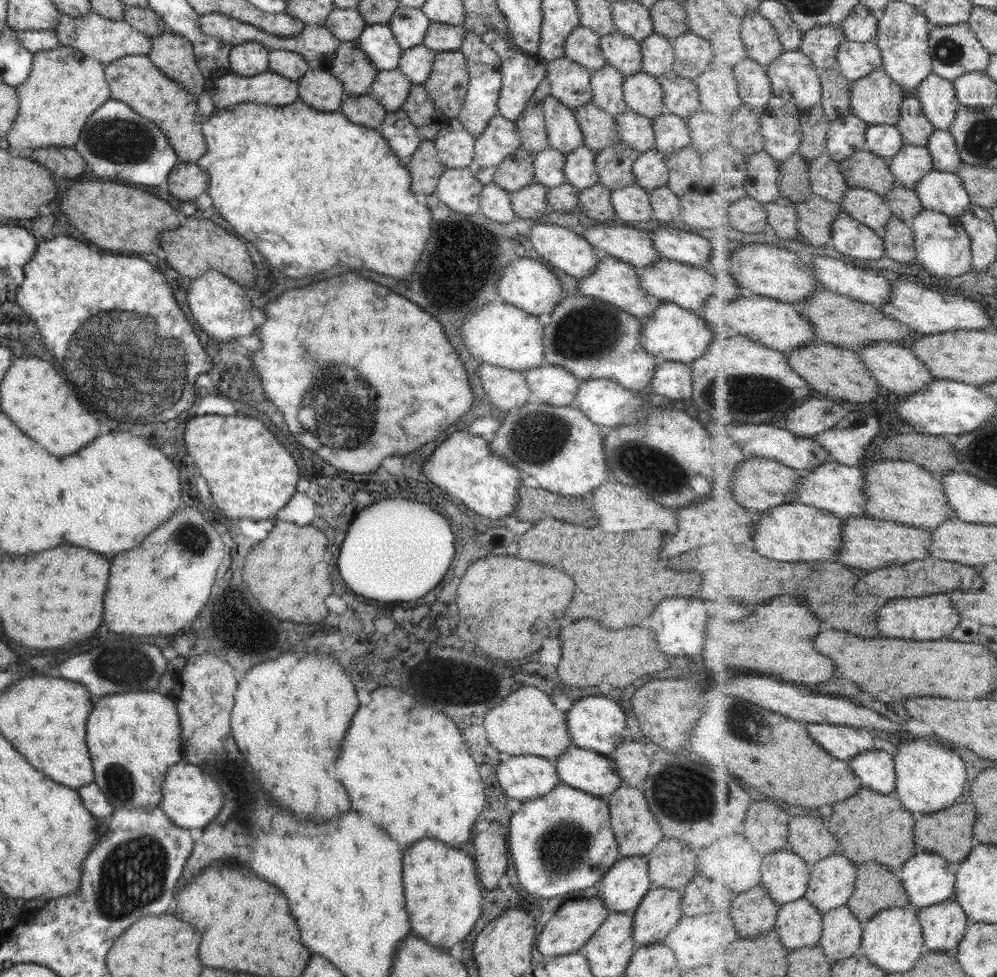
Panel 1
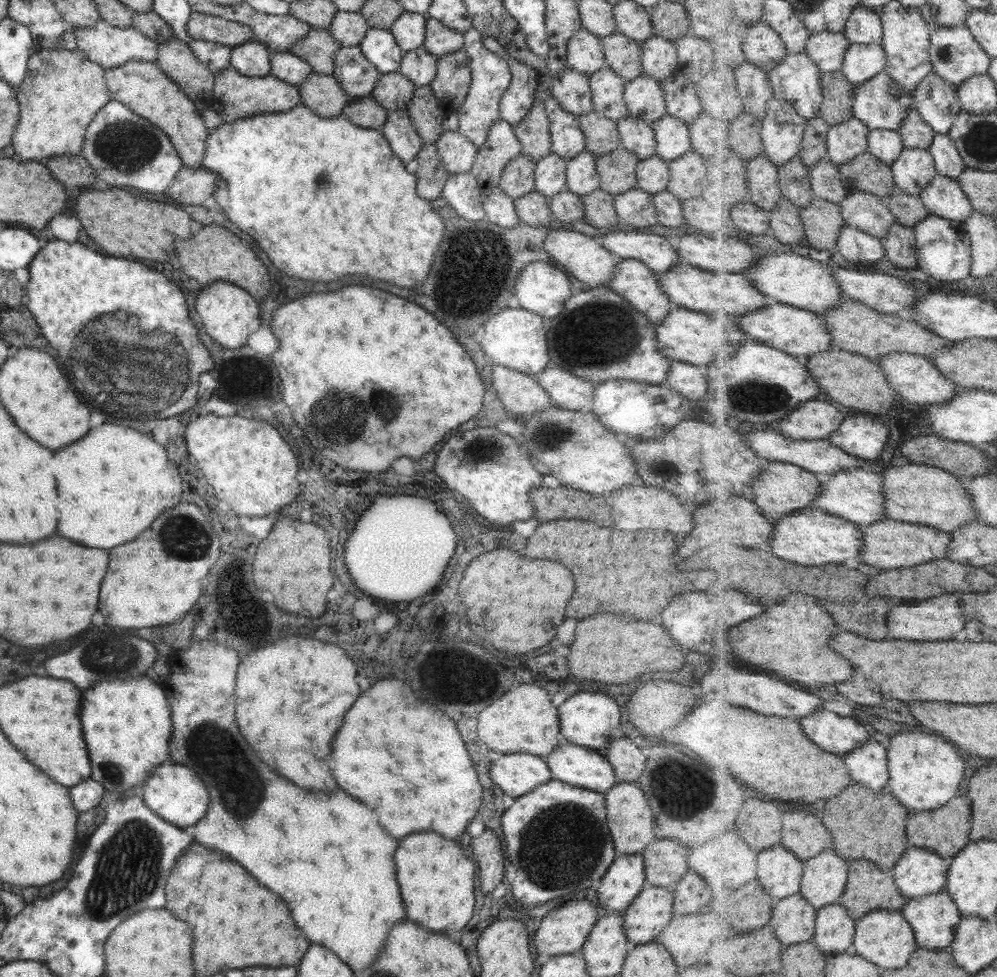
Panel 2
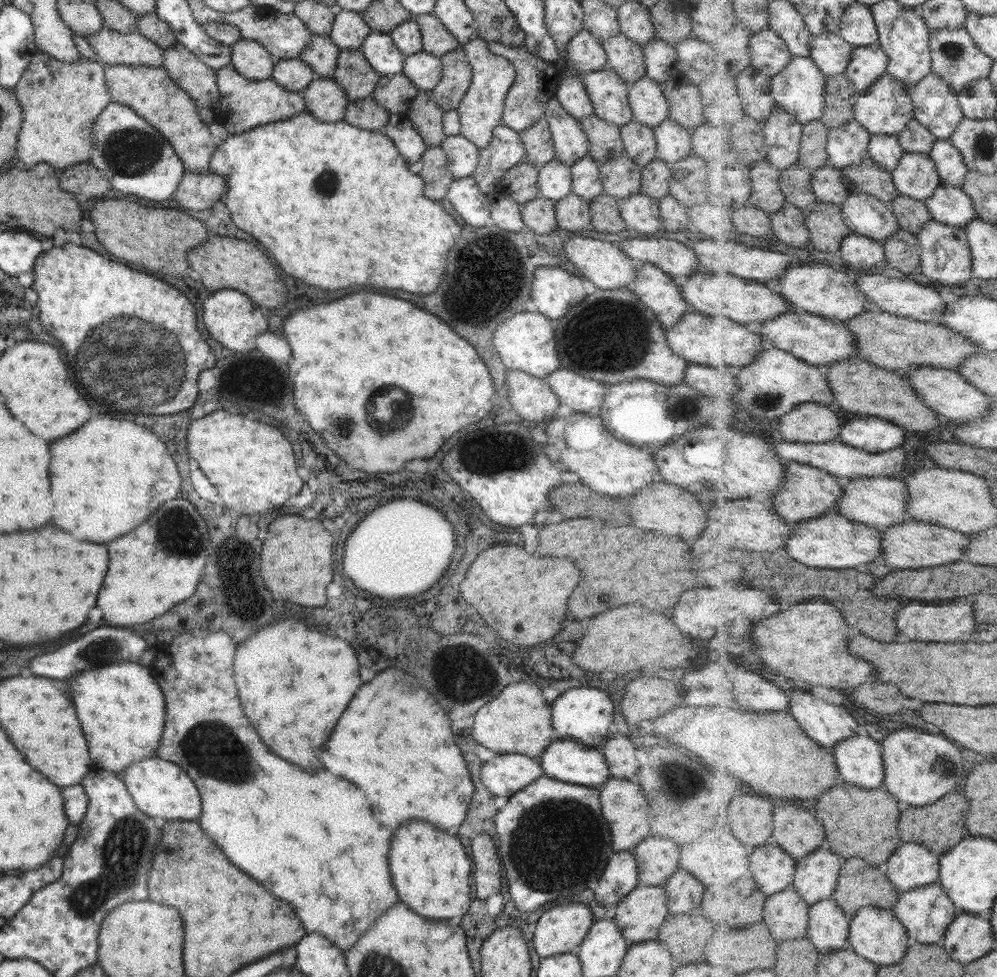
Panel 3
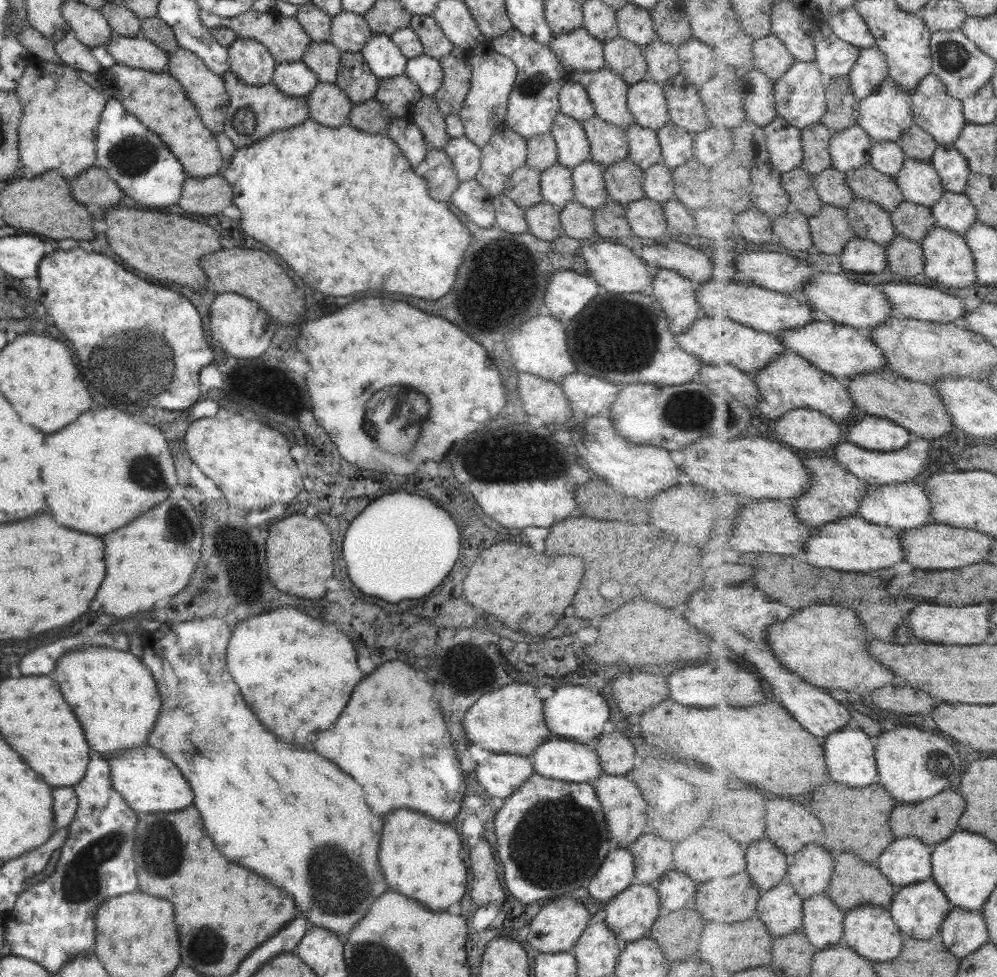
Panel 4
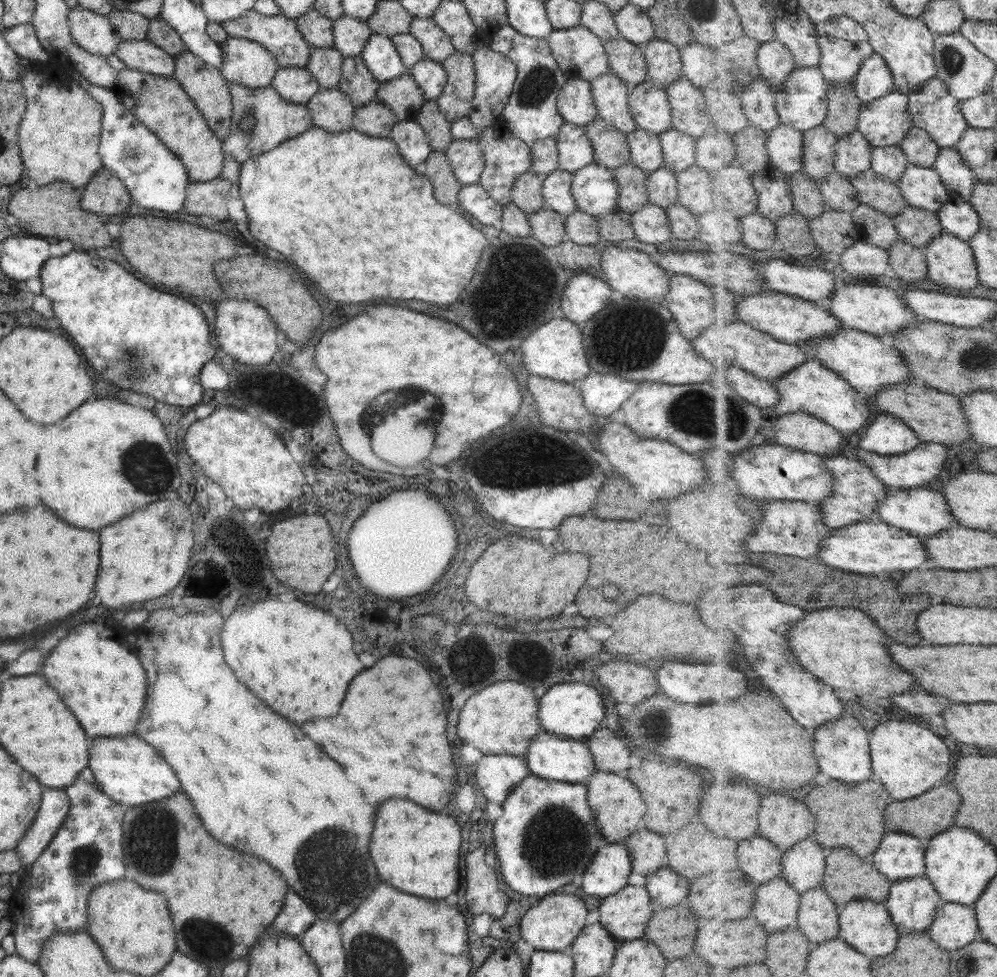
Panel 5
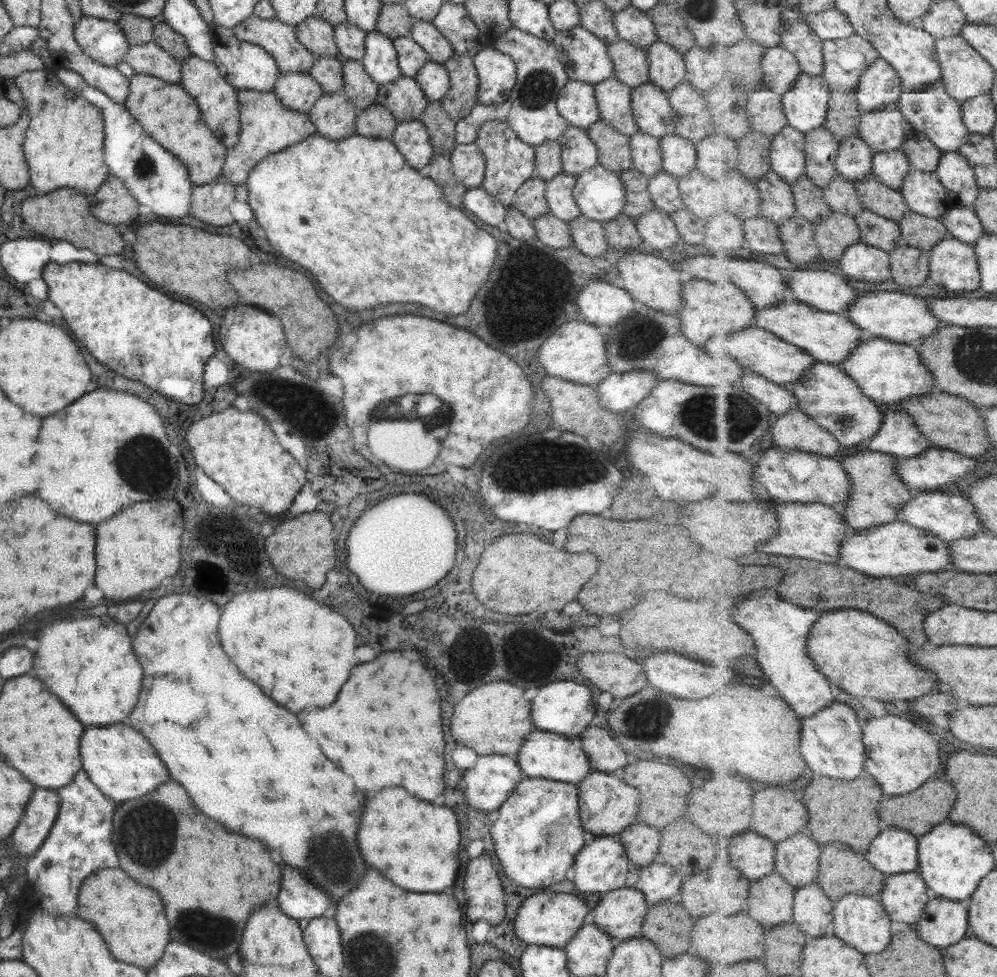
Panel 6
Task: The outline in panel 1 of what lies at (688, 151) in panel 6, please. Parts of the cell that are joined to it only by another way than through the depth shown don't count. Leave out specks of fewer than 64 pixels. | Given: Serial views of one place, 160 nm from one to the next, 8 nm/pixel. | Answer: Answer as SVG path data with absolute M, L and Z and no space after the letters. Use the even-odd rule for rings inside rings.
M663 112L652 119L654 148L668 157L683 146L691 145L686 119Z

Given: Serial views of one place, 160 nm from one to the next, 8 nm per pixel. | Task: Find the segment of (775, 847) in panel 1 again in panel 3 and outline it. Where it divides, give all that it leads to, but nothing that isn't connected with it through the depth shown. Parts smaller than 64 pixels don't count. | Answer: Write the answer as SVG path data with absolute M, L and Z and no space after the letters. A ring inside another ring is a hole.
M737 796L731 800L731 820L729 820L733 834L751 846L772 844L773 840L773 804L769 800L757 796Z

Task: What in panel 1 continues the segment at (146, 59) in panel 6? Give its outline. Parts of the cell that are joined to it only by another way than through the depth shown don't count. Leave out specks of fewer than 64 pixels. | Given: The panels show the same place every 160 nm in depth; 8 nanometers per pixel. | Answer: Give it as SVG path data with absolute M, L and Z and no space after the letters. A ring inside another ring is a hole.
M92 11L79 18L71 18L60 13L55 32L60 44L95 59L103 67L122 56L147 55L150 51L149 39L131 28L124 20L111 21L101 18Z

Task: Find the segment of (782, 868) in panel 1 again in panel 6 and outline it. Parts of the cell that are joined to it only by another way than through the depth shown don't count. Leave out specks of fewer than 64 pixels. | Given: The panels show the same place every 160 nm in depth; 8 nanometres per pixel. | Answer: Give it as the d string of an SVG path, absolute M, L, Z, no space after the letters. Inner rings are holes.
M747 832L735 836L729 844L733 864L751 881L758 881L775 872L776 842Z

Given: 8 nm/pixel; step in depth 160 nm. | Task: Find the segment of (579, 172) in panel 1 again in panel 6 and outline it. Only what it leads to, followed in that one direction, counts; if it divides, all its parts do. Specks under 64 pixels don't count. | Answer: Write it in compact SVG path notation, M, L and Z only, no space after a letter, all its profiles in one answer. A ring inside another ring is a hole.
M597 164L578 177L572 190L580 214L601 224L622 212L624 188L618 174Z

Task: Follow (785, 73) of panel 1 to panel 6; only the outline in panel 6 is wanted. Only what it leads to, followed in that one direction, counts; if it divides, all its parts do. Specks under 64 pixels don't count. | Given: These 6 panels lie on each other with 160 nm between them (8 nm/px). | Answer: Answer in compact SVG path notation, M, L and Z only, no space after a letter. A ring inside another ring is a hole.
M802 73L794 87L782 95L788 124L808 133L823 127L827 120L830 84L823 75Z

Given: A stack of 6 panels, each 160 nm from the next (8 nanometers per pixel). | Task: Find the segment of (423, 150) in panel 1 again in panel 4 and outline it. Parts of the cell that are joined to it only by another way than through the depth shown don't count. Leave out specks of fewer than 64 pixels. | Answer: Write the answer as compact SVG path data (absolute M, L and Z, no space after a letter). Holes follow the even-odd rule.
M429 149L424 161L427 164L427 171L422 177L428 184L428 193L433 200L447 202L459 183L449 157L445 156L441 149Z

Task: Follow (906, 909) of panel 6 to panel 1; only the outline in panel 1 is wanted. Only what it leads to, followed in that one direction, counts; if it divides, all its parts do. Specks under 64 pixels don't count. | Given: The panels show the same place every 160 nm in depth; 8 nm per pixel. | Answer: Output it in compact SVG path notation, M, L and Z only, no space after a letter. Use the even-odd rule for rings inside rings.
M949 898L941 904L916 910L931 952L954 953L970 924L962 904Z

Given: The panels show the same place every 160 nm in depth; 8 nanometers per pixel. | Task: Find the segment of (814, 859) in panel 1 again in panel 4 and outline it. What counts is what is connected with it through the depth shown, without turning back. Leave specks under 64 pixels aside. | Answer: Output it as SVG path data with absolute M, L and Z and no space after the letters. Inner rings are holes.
M793 800L767 802L767 838L788 856L811 842L825 842L825 828L803 804Z

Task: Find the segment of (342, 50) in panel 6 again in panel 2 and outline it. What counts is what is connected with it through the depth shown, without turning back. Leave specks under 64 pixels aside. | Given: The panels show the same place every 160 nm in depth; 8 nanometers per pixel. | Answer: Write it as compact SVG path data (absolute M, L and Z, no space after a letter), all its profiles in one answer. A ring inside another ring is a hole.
M336 11L327 29L341 47L359 46L369 27L359 12Z

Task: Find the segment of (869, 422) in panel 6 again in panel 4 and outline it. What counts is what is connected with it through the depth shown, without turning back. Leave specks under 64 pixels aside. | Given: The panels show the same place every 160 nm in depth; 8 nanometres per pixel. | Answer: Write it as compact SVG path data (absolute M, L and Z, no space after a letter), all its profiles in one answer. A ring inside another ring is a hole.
M787 350L768 366L762 368L754 376L759 392L762 394L760 402L753 408L755 413L763 418L771 416L771 419L778 420L786 412L799 408L812 408L819 412L826 413L835 422L843 424L849 420L849 416L855 410L855 401L851 396L847 385L834 377L831 373L823 372L805 357L799 356L797 352Z

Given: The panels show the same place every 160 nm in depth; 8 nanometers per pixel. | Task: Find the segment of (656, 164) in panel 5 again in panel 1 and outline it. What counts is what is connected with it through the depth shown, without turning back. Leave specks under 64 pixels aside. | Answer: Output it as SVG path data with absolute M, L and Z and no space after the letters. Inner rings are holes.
M631 110L616 115L614 119L619 138L623 144L634 148L637 153L654 148L652 119L635 114Z

